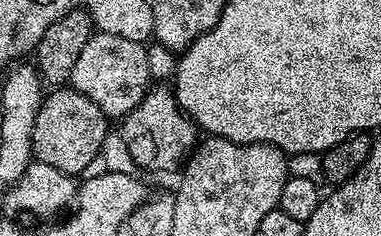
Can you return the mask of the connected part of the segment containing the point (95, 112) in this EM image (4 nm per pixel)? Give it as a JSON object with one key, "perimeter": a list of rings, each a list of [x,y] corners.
{"perimeter":[[[70,85],[52,90],[44,98],[34,120],[31,153],[38,162],[53,165],[53,169],[61,169],[61,173],[66,175],[79,177],[94,159],[100,158],[102,143],[109,132],[109,117],[97,109],[97,105],[93,105],[85,93],[76,91]]]}

